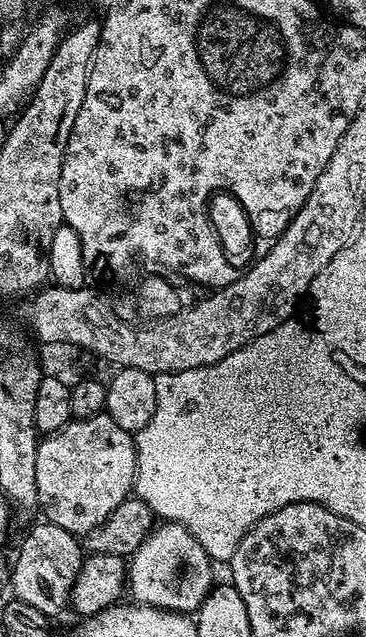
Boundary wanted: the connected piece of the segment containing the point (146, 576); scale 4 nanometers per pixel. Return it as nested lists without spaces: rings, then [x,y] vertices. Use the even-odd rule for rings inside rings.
[[[163,522],[155,526],[145,541],[135,549],[133,555],[129,556],[128,591],[129,594],[134,594],[133,602],[138,605],[159,607],[165,611],[194,613],[206,600],[210,588],[215,586],[214,570],[215,564],[208,557],[208,553],[204,553],[204,545],[196,541],[196,537],[189,529],[181,527],[178,523]]]

